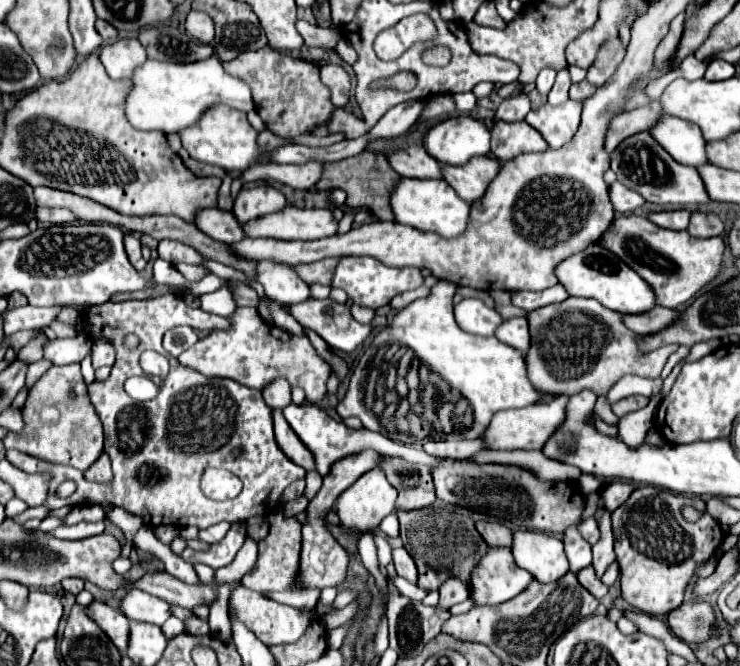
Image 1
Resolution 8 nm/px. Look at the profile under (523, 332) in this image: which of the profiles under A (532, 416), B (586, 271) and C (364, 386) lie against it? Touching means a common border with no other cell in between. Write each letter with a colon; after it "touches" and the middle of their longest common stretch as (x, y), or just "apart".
A: apart
B: apart
C: touches (509, 345)

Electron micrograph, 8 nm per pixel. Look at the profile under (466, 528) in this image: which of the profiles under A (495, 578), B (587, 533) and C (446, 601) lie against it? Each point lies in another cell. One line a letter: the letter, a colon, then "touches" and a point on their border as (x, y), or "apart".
A: touches (477, 565)
B: apart
C: touches (454, 578)

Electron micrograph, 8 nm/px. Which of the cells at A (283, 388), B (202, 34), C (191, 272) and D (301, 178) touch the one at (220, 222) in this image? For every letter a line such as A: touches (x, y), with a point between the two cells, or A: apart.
A: apart
B: apart
C: apart
D: apart

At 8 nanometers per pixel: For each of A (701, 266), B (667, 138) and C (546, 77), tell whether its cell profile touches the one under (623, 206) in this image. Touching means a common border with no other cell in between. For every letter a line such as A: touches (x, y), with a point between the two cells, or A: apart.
A: touches (627, 214)
B: apart
C: apart

